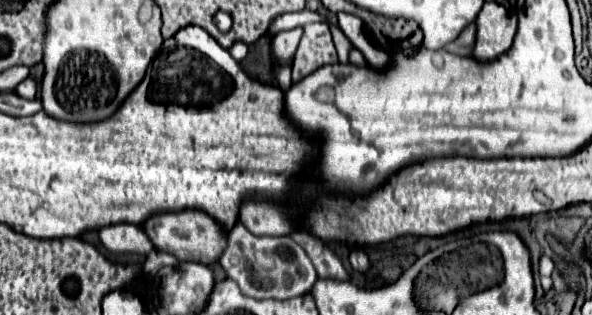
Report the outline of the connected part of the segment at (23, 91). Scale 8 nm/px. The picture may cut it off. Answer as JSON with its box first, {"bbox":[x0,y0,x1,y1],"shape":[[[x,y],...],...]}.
{"bbox":[16,78,36,100],"shape":[[[26,78],[24,82],[18,84],[16,92],[18,92],[20,96],[24,96],[26,100],[34,100],[34,98],[36,98],[36,82],[34,82],[32,78]]]}

